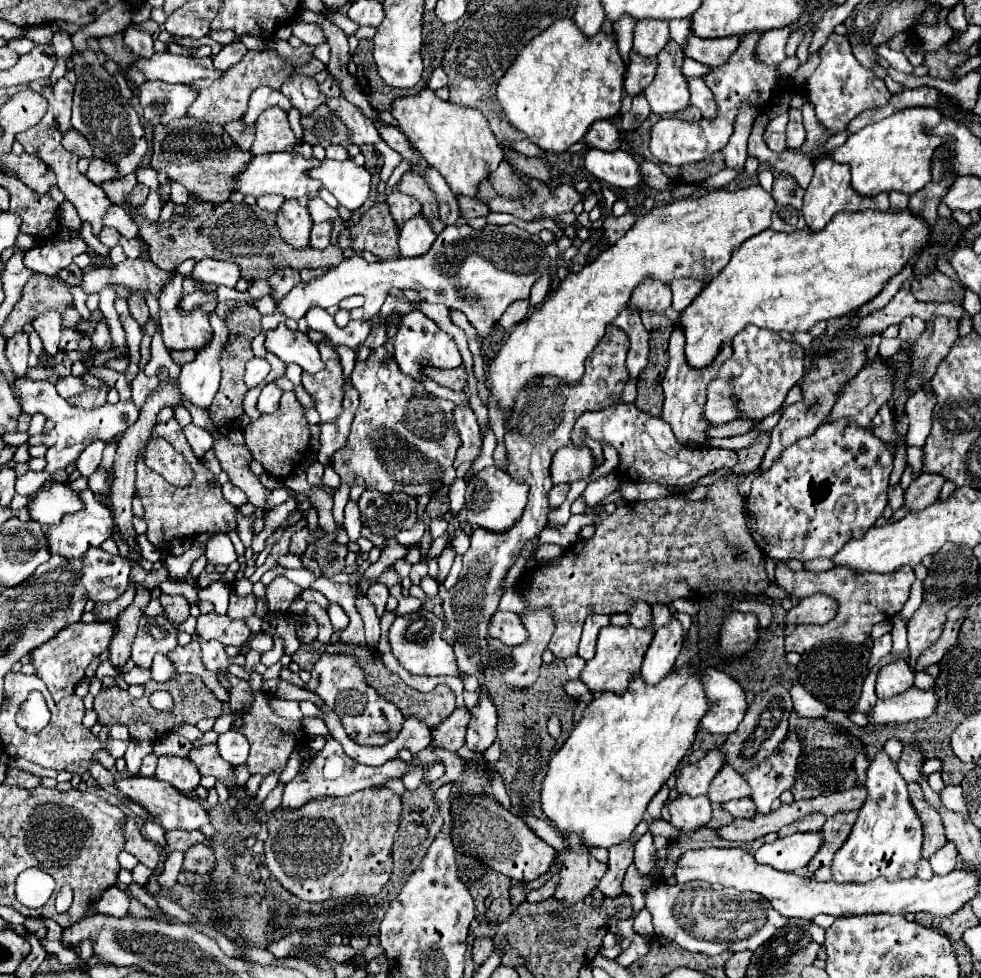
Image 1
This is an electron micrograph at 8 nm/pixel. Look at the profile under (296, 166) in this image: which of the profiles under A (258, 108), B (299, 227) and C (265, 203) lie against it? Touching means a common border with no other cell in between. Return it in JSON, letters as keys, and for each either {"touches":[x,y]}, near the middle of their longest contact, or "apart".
{"A":"apart","B":{"touches":[296,199]},"C":{"touches":[273,194]}}

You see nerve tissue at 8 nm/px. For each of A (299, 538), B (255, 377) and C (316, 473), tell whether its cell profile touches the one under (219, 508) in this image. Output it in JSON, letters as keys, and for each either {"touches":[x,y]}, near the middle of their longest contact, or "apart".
{"A":"apart","B":"apart","C":"apart"}

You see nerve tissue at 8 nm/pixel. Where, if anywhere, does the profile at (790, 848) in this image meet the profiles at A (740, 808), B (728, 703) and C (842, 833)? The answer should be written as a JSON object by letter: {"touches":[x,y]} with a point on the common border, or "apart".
{"A":"apart","B":"apart","C":{"touches":[816,852]}}

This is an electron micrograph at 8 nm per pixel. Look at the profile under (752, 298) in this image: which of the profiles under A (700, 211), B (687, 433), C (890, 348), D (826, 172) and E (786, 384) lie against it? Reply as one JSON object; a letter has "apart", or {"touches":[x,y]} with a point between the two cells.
{"A":{"touches":[735,249]},"B":{"touches":[685,353]},"C":"apart","D":{"touches":[847,211]},"E":{"touches":[757,326]}}

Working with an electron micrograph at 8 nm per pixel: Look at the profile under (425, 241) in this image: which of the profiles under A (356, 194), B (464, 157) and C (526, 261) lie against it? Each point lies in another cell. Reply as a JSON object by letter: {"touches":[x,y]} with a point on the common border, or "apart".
{"A":"apart","B":"apart","C":{"touches":[423,253]}}

